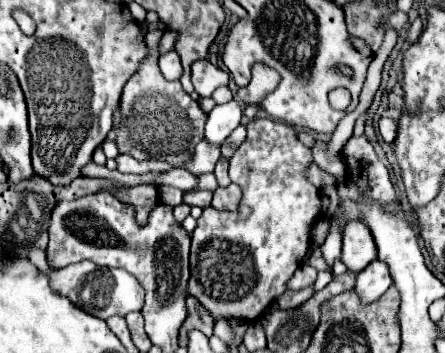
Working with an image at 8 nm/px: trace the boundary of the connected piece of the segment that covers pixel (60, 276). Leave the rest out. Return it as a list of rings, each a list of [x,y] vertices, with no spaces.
[[[84,260],[84,262],[70,264],[60,270],[50,270],[50,268],[44,268],[44,270],[50,274],[52,288],[56,292],[60,292],[62,296],[68,296],[76,306],[80,306],[84,312],[88,312],[96,318],[106,320],[114,314],[126,316],[128,312],[142,310],[142,306],[144,306],[144,288],[132,274],[128,274],[120,268],[102,270],[94,262]]]

